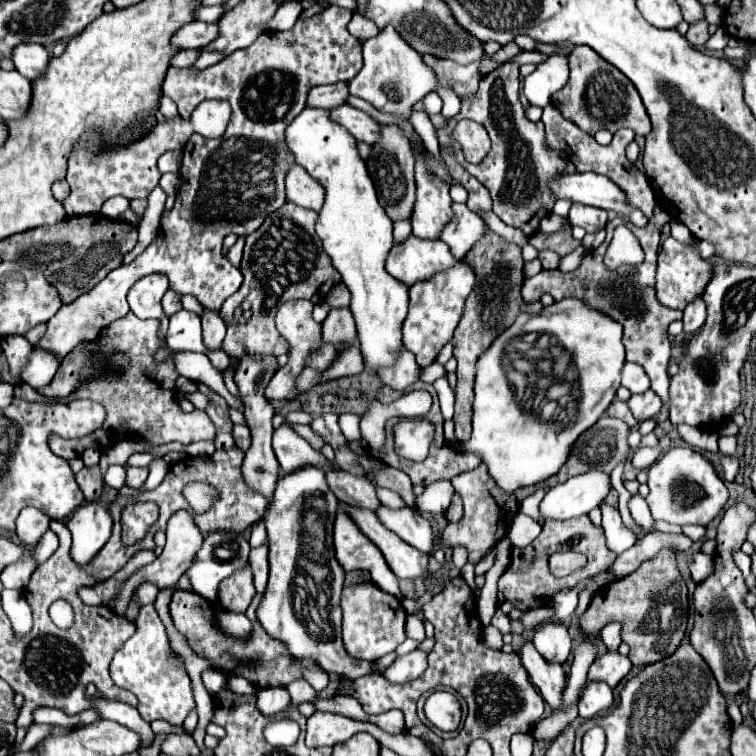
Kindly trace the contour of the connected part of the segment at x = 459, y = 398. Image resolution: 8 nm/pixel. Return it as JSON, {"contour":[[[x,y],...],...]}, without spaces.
{"contour":[[[486,227],[486,233],[468,251],[466,259],[470,261],[470,265],[474,265],[476,287],[470,293],[470,297],[466,299],[462,321],[460,321],[460,325],[458,325],[456,333],[454,333],[454,357],[458,361],[458,369],[456,369],[456,373],[458,373],[458,385],[456,385],[454,425],[456,425],[456,439],[460,443],[468,441],[470,433],[472,433],[474,363],[482,355],[482,349],[486,349],[486,345],[490,345],[490,341],[494,341],[494,337],[498,337],[498,333],[502,333],[506,327],[510,327],[514,323],[514,319],[518,317],[520,311],[540,313],[540,309],[542,309],[540,303],[526,305],[526,301],[522,301],[520,287],[522,287],[522,281],[524,281],[524,275],[522,275],[524,261],[522,261],[522,253],[520,253],[518,245],[508,243],[506,239],[502,239],[500,235],[496,235],[494,231],[490,231]]]}

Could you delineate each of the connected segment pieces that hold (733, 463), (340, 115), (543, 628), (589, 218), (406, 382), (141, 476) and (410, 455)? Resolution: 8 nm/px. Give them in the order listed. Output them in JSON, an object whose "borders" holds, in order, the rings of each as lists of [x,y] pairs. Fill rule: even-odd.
{"borders":[[[[722,455],[720,457],[720,463],[722,463],[722,469],[724,469],[724,479],[726,481],[734,481],[734,477],[736,477],[736,473],[738,473],[738,461],[734,459],[734,457],[726,457],[726,455]]],[[[338,105],[330,109],[330,119],[342,125],[356,141],[364,141],[372,145],[378,141],[378,123],[368,113],[354,109],[350,105]]],[[[550,619],[542,625],[538,625],[536,631],[534,631],[532,641],[534,641],[538,653],[548,661],[564,663],[570,655],[568,627],[560,621],[556,621],[556,619]]],[[[574,203],[570,207],[568,219],[570,219],[570,225],[584,227],[586,233],[596,233],[596,231],[604,229],[606,227],[606,221],[608,221],[604,209],[584,207],[584,205],[574,205]]],[[[402,349],[402,357],[398,359],[398,365],[394,365],[394,369],[382,369],[382,373],[378,373],[378,377],[384,381],[384,385],[388,385],[396,391],[406,391],[414,383],[420,381],[420,373],[422,373],[422,369],[416,363],[414,355],[406,349]]],[[[128,467],[128,477],[126,477],[128,483],[126,485],[138,489],[146,481],[146,475],[148,475],[148,467]]],[[[402,421],[394,427],[394,449],[406,459],[422,461],[432,437],[434,427],[428,421]]]]}

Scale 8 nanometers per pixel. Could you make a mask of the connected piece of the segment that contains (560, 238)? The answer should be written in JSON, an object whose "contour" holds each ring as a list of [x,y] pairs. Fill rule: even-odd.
{"contour":[[[564,225],[564,227],[562,227],[560,231],[556,231],[556,233],[542,233],[542,231],[538,231],[538,233],[530,239],[530,243],[532,243],[538,251],[542,251],[542,249],[552,249],[552,251],[556,251],[560,257],[564,257],[564,255],[568,255],[568,253],[572,253],[574,249],[580,247],[580,241],[572,237],[572,227],[570,227],[570,225]]]}

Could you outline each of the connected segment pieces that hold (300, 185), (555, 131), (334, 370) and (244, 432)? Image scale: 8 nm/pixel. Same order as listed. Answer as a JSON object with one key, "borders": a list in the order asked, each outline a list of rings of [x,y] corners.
{"borders":[[[[294,163],[286,173],[286,197],[296,205],[318,211],[322,207],[324,189],[300,165]]],[[[552,105],[544,107],[542,113],[542,123],[546,125],[546,139],[550,143],[552,149],[562,149],[568,153],[570,161],[576,165],[578,171],[592,171],[592,173],[600,173],[606,175],[610,181],[614,181],[628,199],[628,205],[634,209],[640,209],[648,219],[654,217],[654,207],[656,207],[656,193],[650,187],[648,179],[626,159],[626,147],[634,141],[634,131],[630,129],[620,129],[618,133],[614,133],[614,139],[610,145],[602,147],[594,141],[594,137],[590,137],[588,133],[582,133],[572,121],[566,121],[558,109],[554,109]]],[[[350,345],[350,347],[342,347],[338,351],[338,357],[336,361],[320,375],[322,381],[318,383],[326,383],[326,381],[334,381],[334,379],[342,379],[342,377],[352,377],[352,375],[358,375],[364,371],[364,365],[362,365],[362,355],[360,355],[360,349],[358,345]]],[[[236,423],[234,429],[232,429],[232,437],[234,437],[234,443],[236,447],[240,447],[242,451],[246,451],[250,447],[250,431],[246,425],[240,425]]]]}

